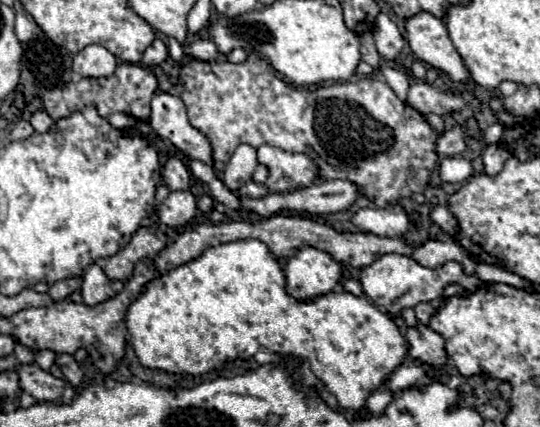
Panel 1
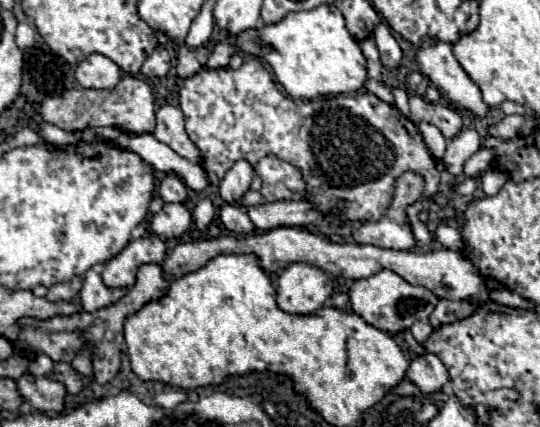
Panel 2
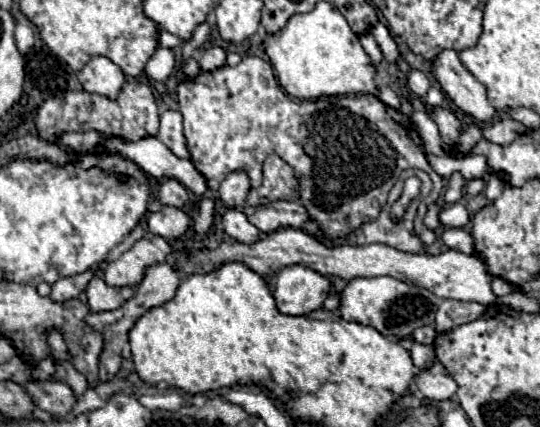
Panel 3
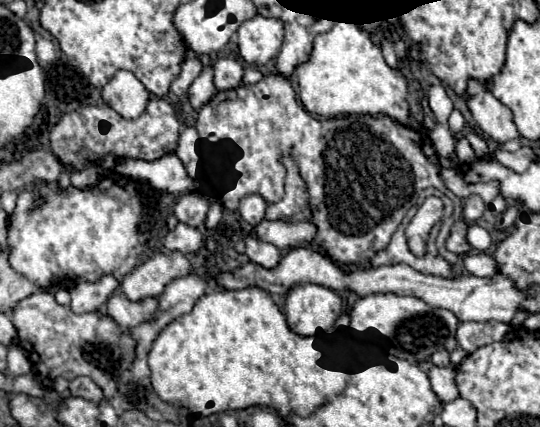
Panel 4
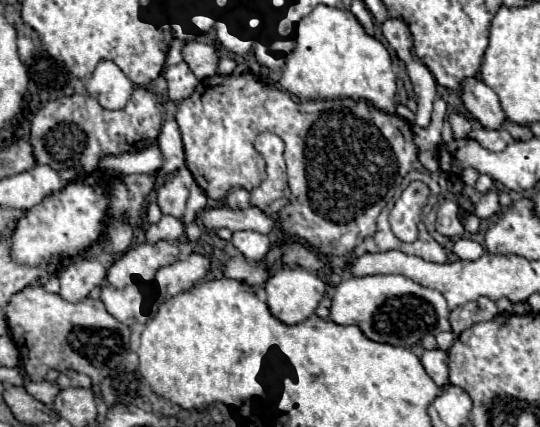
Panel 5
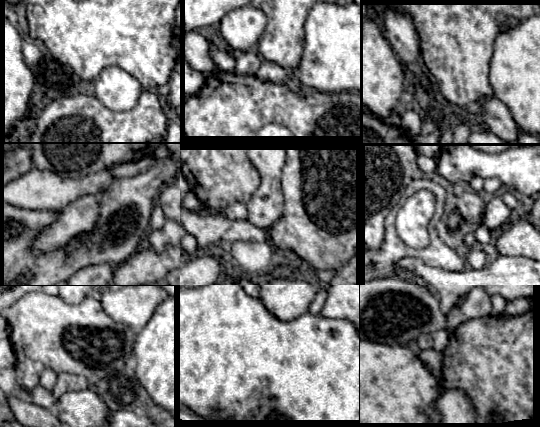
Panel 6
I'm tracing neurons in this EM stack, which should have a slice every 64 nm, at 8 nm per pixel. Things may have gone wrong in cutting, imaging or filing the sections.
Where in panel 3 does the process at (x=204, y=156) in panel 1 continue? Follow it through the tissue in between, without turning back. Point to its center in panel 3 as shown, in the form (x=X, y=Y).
(x=171, y=132)

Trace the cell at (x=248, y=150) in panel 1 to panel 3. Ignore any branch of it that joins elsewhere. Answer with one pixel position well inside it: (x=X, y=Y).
(x=234, y=190)

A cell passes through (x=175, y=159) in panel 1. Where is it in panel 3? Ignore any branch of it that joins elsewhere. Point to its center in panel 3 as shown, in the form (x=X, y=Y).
(x=173, y=194)

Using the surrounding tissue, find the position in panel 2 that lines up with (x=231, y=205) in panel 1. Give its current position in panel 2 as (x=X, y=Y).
(x=227, y=215)

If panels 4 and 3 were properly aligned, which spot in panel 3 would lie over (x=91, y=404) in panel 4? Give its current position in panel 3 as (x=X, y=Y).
(x=78, y=392)

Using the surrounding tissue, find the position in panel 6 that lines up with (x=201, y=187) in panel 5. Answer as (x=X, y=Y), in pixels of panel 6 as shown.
(x=197, y=194)

